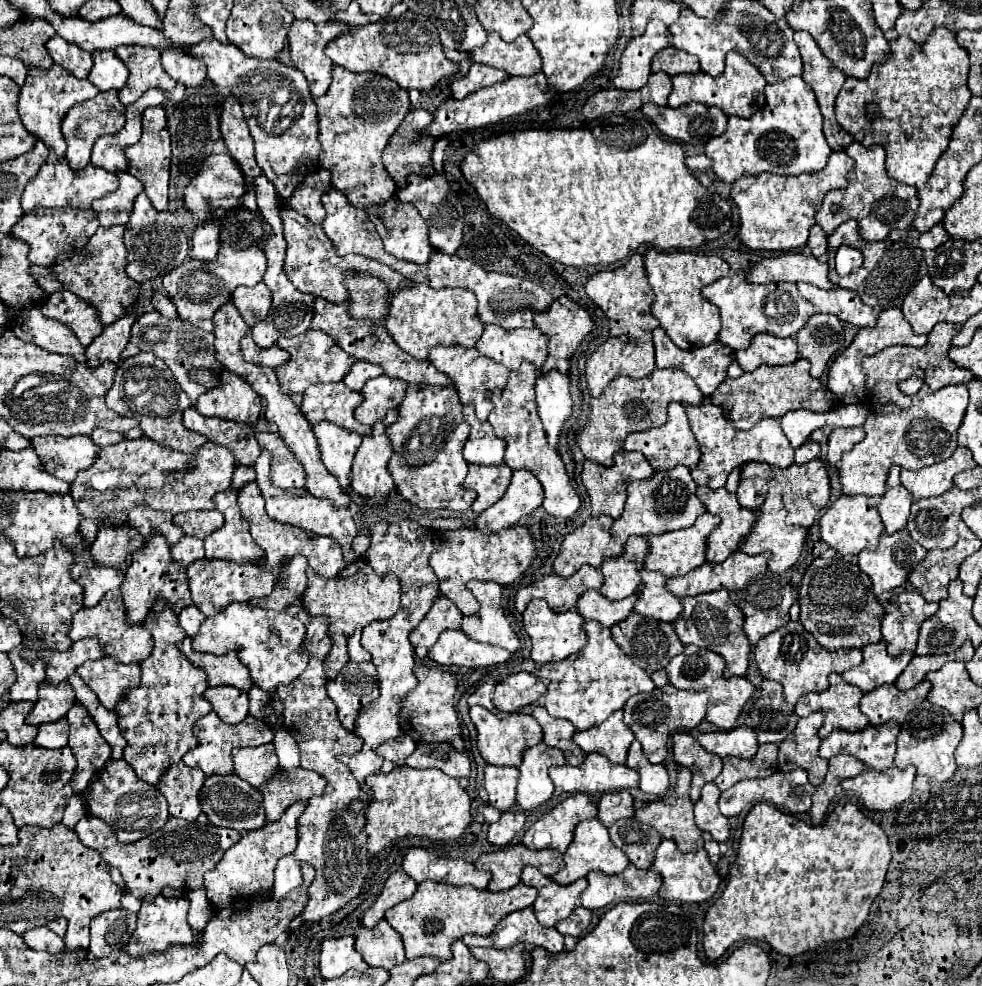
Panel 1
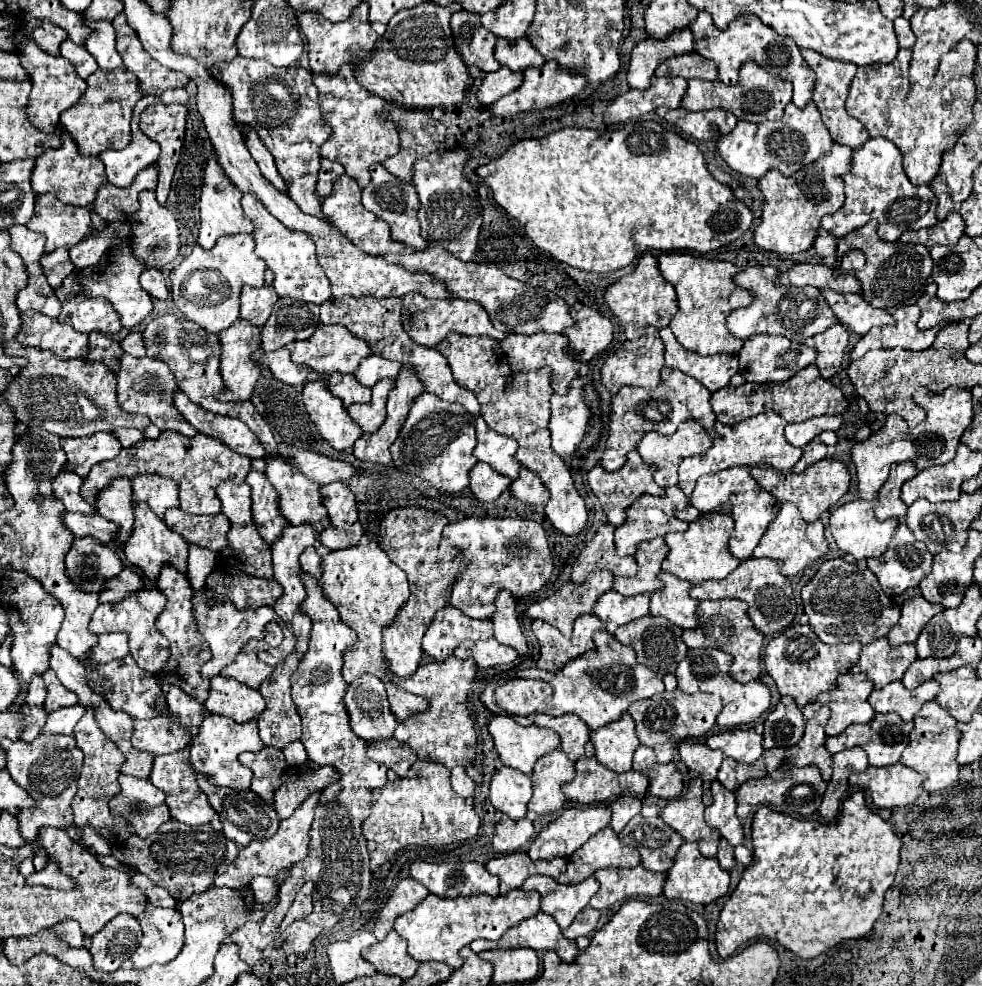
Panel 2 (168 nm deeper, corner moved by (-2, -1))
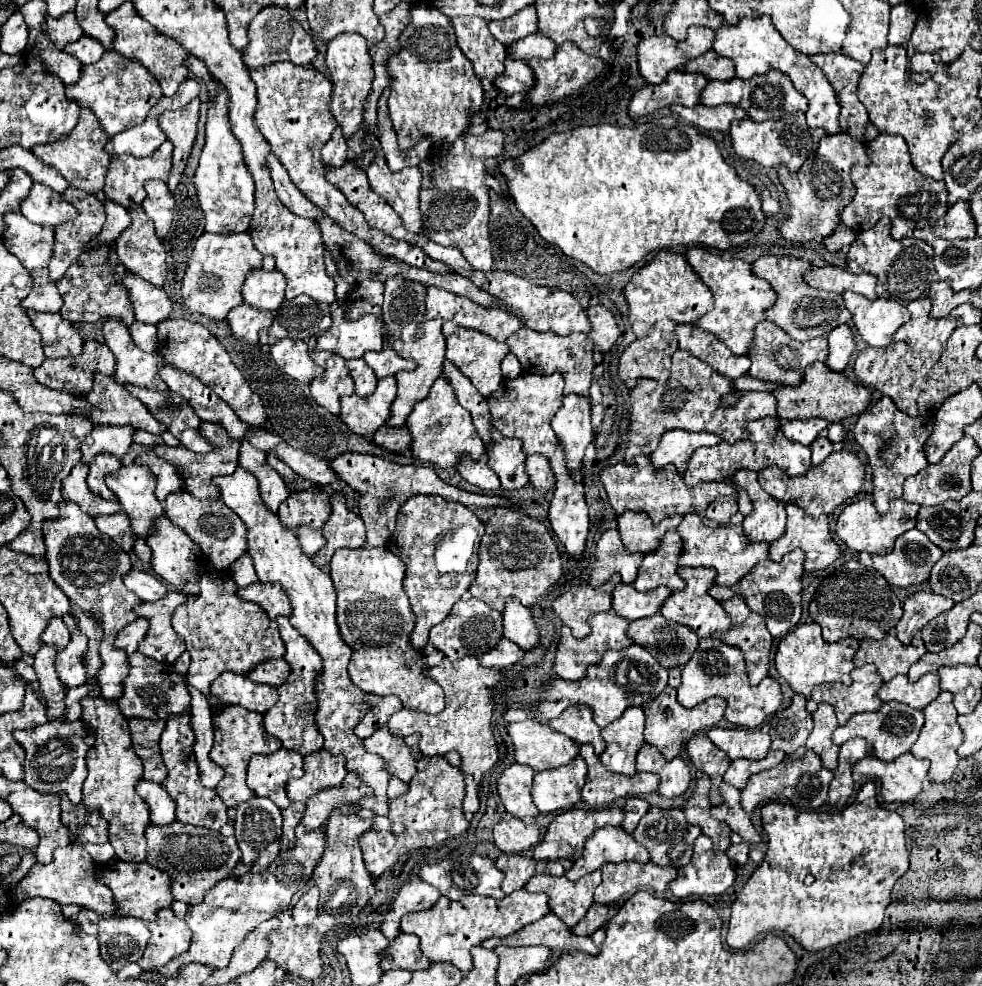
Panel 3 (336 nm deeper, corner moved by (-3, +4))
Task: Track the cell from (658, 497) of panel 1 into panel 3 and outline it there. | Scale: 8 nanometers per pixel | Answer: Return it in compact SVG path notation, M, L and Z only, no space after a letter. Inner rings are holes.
M624 512L618 516L618 532L624 546L632 552L648 554L658 550L658 536L654 536L656 526L652 526L650 516L642 516L642 512Z

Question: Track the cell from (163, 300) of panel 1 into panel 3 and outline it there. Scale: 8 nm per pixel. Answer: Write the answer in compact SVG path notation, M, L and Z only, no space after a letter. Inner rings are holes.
M130 206L130 226L118 236L116 250L120 262L132 272L142 276L154 286L166 282L166 250L162 240L156 236L152 220L144 214L142 206Z

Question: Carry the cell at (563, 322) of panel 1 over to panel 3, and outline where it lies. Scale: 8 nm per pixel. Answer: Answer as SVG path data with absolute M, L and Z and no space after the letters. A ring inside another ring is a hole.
M600 304L588 308L586 312L588 312L590 324L592 324L592 332L588 336L596 344L596 352L604 354L614 346L614 342L620 336L620 330L618 330L618 324L614 320L614 314L608 308L600 306Z

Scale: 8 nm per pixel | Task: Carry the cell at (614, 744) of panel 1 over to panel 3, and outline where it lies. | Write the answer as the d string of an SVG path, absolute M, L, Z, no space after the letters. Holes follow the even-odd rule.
M632 706L616 722L602 728L606 750L600 760L610 772L626 776L636 772L636 754L644 744L644 720L644 710Z

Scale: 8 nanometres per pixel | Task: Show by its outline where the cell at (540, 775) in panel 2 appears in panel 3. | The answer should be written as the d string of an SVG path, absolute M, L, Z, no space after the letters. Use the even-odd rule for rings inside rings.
M578 756L568 766L560 766L554 770L544 770L534 776L532 798L538 810L556 812L570 810L580 802L580 790L586 780L586 764Z

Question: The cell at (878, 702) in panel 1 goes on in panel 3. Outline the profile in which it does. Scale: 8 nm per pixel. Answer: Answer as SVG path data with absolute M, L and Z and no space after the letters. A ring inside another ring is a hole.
M936 672L920 676L918 682L914 684L908 682L906 676L898 674L896 678L892 678L892 682L884 682L882 688L878 690L878 696L882 698L882 702L896 700L918 710L924 710L938 694L940 694L940 684L938 684Z

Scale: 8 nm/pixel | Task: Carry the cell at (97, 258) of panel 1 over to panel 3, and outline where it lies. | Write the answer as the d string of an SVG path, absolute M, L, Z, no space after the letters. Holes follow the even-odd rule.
M128 274L122 280L130 292L136 320L146 322L146 324L158 324L170 318L172 302L168 294L164 292L164 288L152 286L150 282L144 282L144 278L136 274Z

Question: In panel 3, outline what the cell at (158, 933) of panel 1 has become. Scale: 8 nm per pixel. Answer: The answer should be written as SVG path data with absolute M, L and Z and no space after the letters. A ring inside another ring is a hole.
M170 908L160 910L158 918L148 924L152 936L148 940L146 952L138 966L142 970L156 970L168 964L168 960L184 954L190 946L192 932L184 920L180 920Z

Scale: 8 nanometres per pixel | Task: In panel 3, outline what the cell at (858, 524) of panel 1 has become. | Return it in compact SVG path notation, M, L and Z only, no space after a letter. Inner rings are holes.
M896 498L890 502L890 510L888 514L878 514L874 504L870 500L860 500L860 502L852 502L850 506L844 508L844 512L838 516L836 522L836 534L838 538L852 550L856 552L868 552L868 554L888 554L892 552L894 540L904 534L906 530L912 530L916 526L916 514L918 514L920 506L916 504L908 504L902 498Z

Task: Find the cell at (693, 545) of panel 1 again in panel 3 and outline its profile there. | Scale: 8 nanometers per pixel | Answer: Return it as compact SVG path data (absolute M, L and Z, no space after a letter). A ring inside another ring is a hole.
M686 514L682 524L678 526L680 536L684 538L684 554L680 558L680 566L708 566L718 572L716 584L722 586L734 586L738 580L742 580L760 560L768 558L768 546L766 542L750 542L746 534L742 532L742 526L720 526L720 528L706 528L702 524L702 518L696 514Z

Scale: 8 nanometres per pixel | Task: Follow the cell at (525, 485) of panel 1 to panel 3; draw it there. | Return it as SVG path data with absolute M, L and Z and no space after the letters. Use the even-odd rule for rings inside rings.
M532 454L526 458L526 472L530 476L530 484L538 490L550 490L554 486L550 462L542 454Z

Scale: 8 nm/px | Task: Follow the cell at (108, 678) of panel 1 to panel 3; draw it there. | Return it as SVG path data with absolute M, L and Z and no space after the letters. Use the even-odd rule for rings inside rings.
M140 652L128 656L130 674L124 680L124 694L118 700L118 706L126 718L146 718L146 720L164 720L168 714L180 714L180 710L190 708L190 694L186 678L176 672L172 664L160 664L152 658L146 658Z

